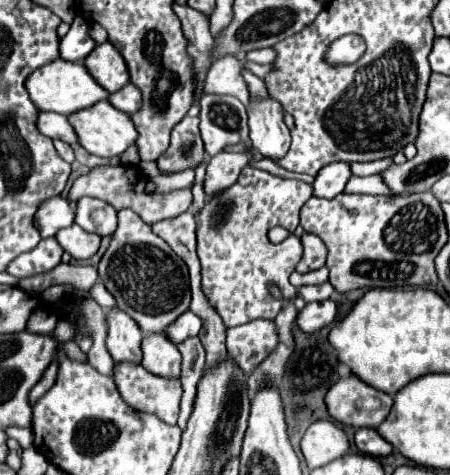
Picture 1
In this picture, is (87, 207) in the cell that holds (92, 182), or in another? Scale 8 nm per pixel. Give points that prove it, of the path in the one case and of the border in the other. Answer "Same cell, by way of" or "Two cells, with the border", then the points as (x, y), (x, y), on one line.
Two cells, with the border (74, 206), (77, 205), (78, 200), (80, 200), (80, 198), (92, 197), (99, 198), (100, 200), (103, 200), (104, 202), (111, 204), (118, 212)

